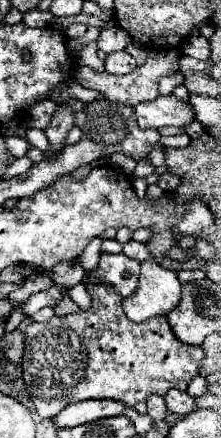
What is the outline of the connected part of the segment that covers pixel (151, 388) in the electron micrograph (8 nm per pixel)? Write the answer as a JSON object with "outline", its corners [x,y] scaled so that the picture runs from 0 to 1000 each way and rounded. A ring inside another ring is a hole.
{"outline":[[[380,644],[416,694],[398,708],[353,708],[299,721],[244,721],[217,735],[145,735],[118,749],[109,813],[100,813],[100,863],[163,941],[190,954],[253,954],[308,922],[407,909],[507,909],[552,913],[570,927],[661,918],[670,904],[751,904],[769,886],[842,890],[851,872],[896,854],[896,836],[923,817],[905,790],[851,790],[796,776],[751,721],[706,721],[652,735],[597,735],[552,708],[552,676],[516,653],[471,644]]]}

